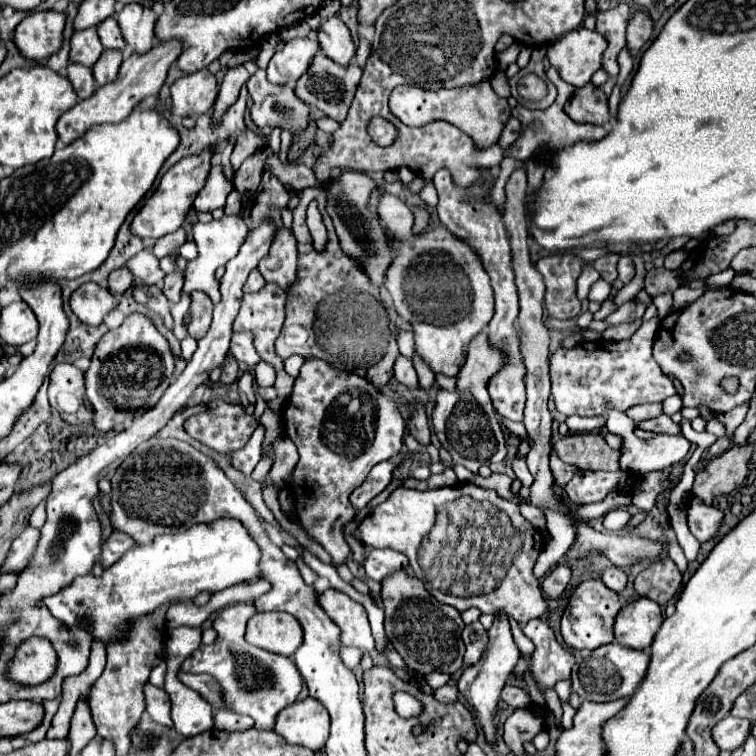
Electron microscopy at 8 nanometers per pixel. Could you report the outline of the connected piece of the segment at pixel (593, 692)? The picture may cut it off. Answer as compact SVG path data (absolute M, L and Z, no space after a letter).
M607 643L599 649L591 651L587 657L583 657L581 663L573 667L571 673L571 689L585 701L615 701L623 697L631 697L639 683L645 677L645 671L649 667L649 655L645 651L637 651L631 647L623 647L619 643Z

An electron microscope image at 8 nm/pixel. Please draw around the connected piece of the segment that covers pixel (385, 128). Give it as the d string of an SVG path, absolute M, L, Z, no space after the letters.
M375 117L375 119L371 119L371 123L369 123L369 135L373 137L373 141L375 141L377 145L385 147L385 145L389 145L389 143L395 141L397 129L395 129L389 121Z

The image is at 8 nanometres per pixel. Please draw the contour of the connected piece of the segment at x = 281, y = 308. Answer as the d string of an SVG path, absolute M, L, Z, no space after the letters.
M265 283L263 289L259 289L259 293L243 295L241 309L239 309L239 315L235 317L233 331L249 331L249 333L253 333L253 345L255 345L255 351L259 353L261 361L265 361L265 363L275 367L275 373L277 373L277 381L275 381L277 395L281 399L287 399L291 395L295 379L285 373L283 359L275 353L275 341L279 337L283 321L285 321L285 291L279 285L275 285L275 283Z

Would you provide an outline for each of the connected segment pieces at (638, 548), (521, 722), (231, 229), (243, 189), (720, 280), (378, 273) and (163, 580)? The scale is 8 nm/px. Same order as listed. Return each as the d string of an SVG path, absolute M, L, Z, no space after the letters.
M575 523L575 541L567 551L567 559L583 559L589 553L605 555L615 567L629 567L643 557L659 557L663 545L635 535L597 533L587 523Z
M515 709L503 725L503 739L515 755L523 755L525 753L523 743L533 739L543 727L545 727L545 721L541 717L525 709Z
M223 215L221 221L211 221L211 223L195 223L193 225L193 241L197 243L199 255L197 259L187 263L185 269L185 279L183 291L188 294L192 289L201 289L203 293L207 293L211 297L211 301L217 305L221 301L221 293L219 293L219 281L215 279L215 269L219 265L225 265L231 257L235 257L235 253L239 251L239 247L243 245L245 237L247 237L249 229L243 223L241 217L229 217Z
M260 150L245 160L235 173L234 188L243 194L252 194L256 191L261 182L267 157L266 151Z
M729 267L729 269L725 269L725 271L721 271L721 273L717 273L717 275L711 275L709 279L707 279L707 283L709 285L729 285L731 281L733 281L733 277L735 277L735 271Z
M345 171L329 187L331 193L329 193L329 199L327 199L327 211L333 219L333 225L335 225L335 231L339 235L343 251L347 255L351 255L359 265L363 265L363 269L371 277L373 285L381 287L383 281L385 281L387 267L391 265L391 251L389 251L387 237L385 237L381 221L367 209L367 199L369 199L373 189L375 189L375 181L371 177L367 177L365 173Z
M217 519L213 523L199 523L199 525L195 525L195 529L189 529L189 531L191 533L159 535L159 537L155 537L155 541L151 545L137 545L137 547L129 549L101 577L95 577L95 575L77 577L69 587L65 587L63 591L59 591L53 597L47 597L45 605L57 619L65 621L69 627L79 625L81 617L87 615L91 619L91 623L89 623L91 635L107 643L107 641L123 637L123 633L129 629L129 619L147 615L147 613L155 611L161 603L167 603L167 601L183 603L183 601L195 599L201 591L217 593L217 591L223 591L241 581L249 581L255 577L255 573L259 573L261 551L241 521Z

